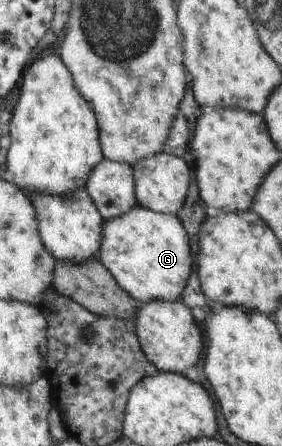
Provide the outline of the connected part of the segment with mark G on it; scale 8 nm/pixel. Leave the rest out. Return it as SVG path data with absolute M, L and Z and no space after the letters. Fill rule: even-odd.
M140 205L105 222L98 259L122 290L141 304L148 301L177 302L192 270L196 270L195 253L180 219Z

